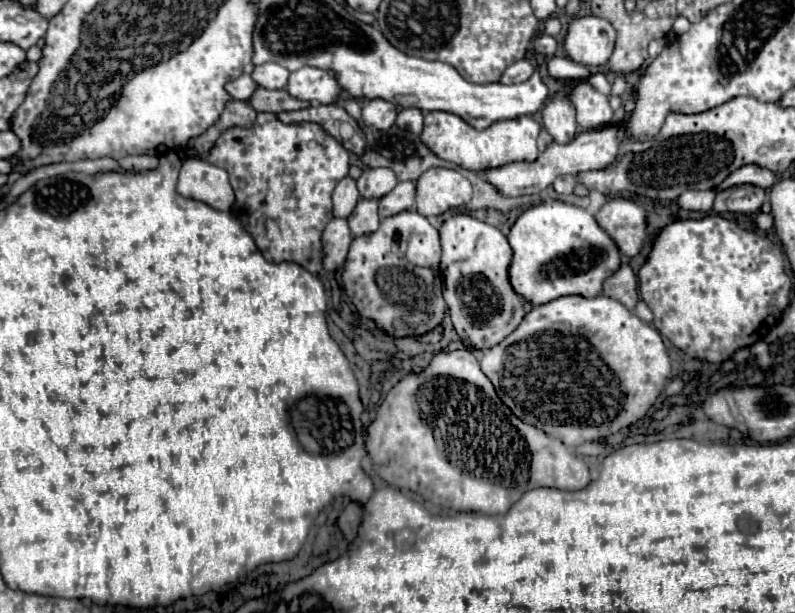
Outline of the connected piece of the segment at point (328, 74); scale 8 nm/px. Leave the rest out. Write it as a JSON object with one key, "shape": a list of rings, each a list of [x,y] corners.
{"shape":[[[304,66],[298,72],[290,74],[288,92],[298,100],[334,104],[338,96],[344,92],[344,88],[336,80],[334,70],[320,70],[320,68]]]}

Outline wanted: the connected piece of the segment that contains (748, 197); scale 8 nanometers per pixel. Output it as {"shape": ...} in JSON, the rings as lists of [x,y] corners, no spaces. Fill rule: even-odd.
{"shape":[[[740,184],[726,188],[716,194],[714,200],[714,212],[742,212],[742,214],[754,214],[760,210],[762,202],[766,198],[766,192],[752,184]]]}

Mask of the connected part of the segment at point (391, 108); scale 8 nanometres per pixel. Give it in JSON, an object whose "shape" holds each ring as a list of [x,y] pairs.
{"shape":[[[380,98],[370,100],[362,108],[362,120],[366,126],[378,128],[378,130],[388,130],[396,120],[396,106],[392,102],[380,100]]]}

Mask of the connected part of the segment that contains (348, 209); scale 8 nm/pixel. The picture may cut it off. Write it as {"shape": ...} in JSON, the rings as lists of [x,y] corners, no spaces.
{"shape":[[[350,176],[342,178],[332,192],[332,214],[338,218],[348,218],[356,208],[358,200],[360,194],[356,190],[356,182]]]}

